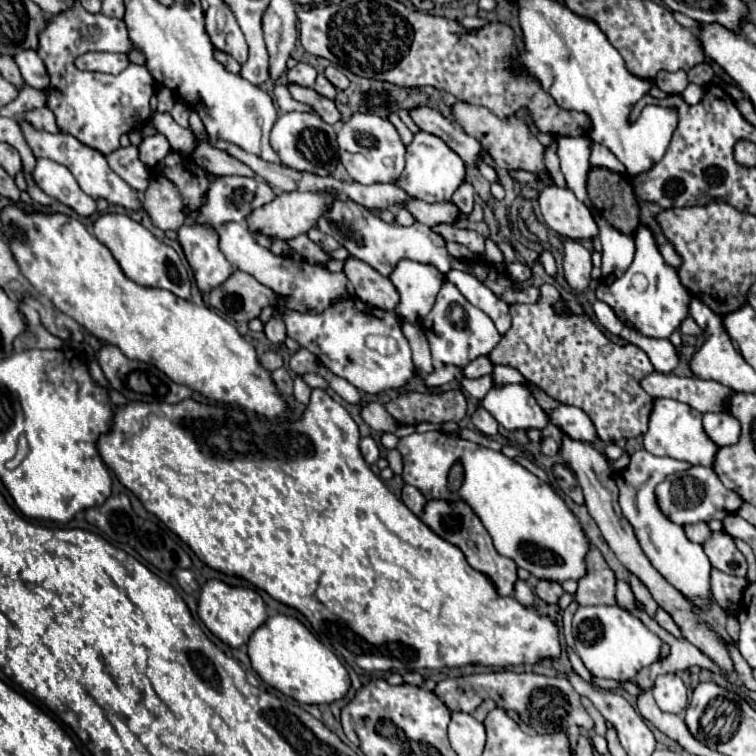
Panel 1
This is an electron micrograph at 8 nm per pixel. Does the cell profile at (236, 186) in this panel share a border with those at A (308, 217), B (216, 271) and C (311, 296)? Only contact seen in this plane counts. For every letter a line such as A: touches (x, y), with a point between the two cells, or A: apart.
A: touches (261, 206)
B: touches (204, 224)
C: touches (228, 221)

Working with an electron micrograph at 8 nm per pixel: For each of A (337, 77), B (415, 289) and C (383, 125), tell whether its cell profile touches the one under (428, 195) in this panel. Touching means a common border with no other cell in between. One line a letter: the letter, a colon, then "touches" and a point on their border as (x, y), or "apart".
A: apart
B: apart
C: touches (404, 164)

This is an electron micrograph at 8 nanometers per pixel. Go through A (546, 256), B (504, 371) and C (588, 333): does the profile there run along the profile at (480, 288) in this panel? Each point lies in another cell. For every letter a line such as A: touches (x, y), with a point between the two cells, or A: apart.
A: apart
B: apart
C: touches (510, 319)

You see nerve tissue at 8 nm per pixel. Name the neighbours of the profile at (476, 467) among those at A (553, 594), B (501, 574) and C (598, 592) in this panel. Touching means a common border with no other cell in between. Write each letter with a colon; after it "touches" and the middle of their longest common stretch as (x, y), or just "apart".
A: touches (550, 580)
B: touches (482, 524)
C: touches (585, 561)

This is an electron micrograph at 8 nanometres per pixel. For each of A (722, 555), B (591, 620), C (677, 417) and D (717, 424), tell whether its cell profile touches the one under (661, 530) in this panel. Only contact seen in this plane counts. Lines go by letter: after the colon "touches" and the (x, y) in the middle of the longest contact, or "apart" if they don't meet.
A: touches (706, 556)
B: apart
C: touches (666, 456)
D: apart

